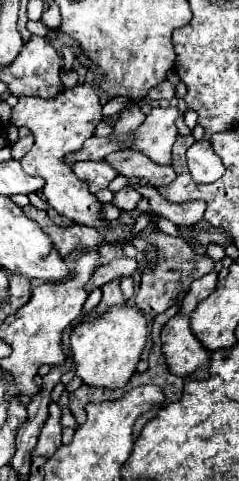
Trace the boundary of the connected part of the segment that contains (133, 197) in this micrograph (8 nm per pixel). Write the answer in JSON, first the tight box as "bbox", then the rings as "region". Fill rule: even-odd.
{"bbox":[112,185,142,211],"region":[[[126,185],[124,189],[120,189],[120,191],[114,193],[112,205],[116,205],[122,211],[132,211],[132,209],[136,209],[136,205],[138,205],[140,199],[142,199],[142,195],[134,187]]]}

